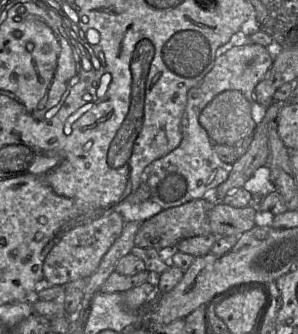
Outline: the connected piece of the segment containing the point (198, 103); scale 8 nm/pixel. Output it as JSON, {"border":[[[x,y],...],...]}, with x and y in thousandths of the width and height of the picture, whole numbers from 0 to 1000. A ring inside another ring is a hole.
{"border":[[[815,132],[782,138],[765,150],[735,159],[721,177],[708,213],[658,254],[641,263],[628,281],[624,353],[644,353],[668,374],[668,344],[674,332],[738,278],[762,269],[805,272],[829,299],[846,308],[849,353],[859,368],[859,350],[883,326],[856,305],[852,269],[869,246],[896,225],[919,186],[919,174],[899,159],[896,144],[869,132]]]}

